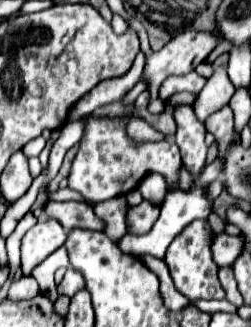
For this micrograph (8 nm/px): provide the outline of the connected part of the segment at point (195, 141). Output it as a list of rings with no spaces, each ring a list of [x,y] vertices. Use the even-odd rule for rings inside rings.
[[[177,104],[173,110],[173,118],[177,124],[177,146],[181,150],[183,164],[191,174],[199,174],[205,156],[207,156],[207,144],[205,144],[205,126],[203,122],[195,116],[193,106],[187,104]]]

